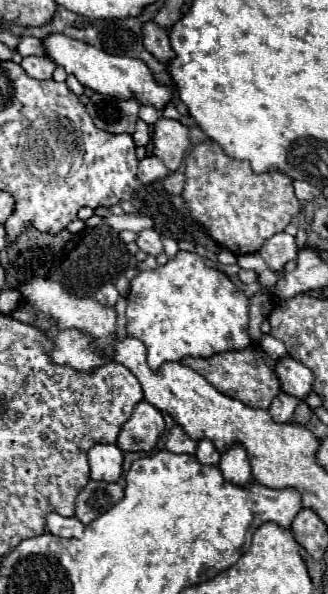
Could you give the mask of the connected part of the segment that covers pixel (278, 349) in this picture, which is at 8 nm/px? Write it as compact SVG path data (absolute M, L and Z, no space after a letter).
M262 335L260 337L260 345L262 349L272 357L272 359L280 359L280 357L286 357L286 347L280 339L272 337L272 335Z

